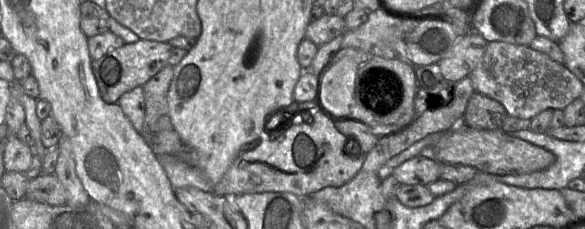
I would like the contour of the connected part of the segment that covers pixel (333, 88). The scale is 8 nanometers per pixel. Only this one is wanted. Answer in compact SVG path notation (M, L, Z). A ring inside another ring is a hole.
M341 48L335 56L345 58L337 63L330 63L322 72L320 81L320 98L322 105L335 115L347 115L349 119L366 124L378 137L400 132L416 117L414 99L419 89L413 64L398 60L385 59L355 48Z

